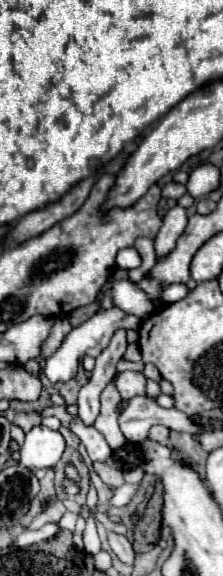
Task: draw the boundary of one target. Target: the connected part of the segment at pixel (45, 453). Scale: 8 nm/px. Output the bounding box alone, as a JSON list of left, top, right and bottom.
[20,425,66,469]

